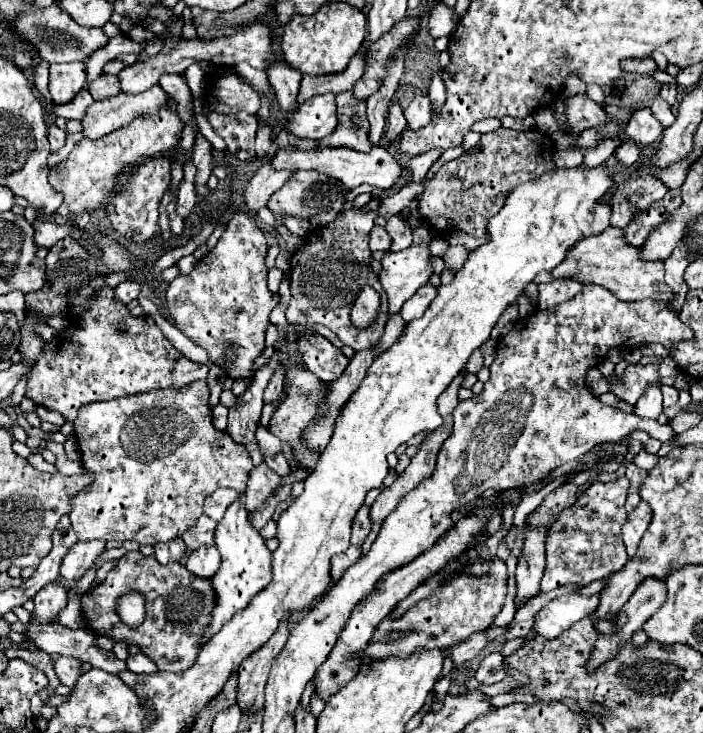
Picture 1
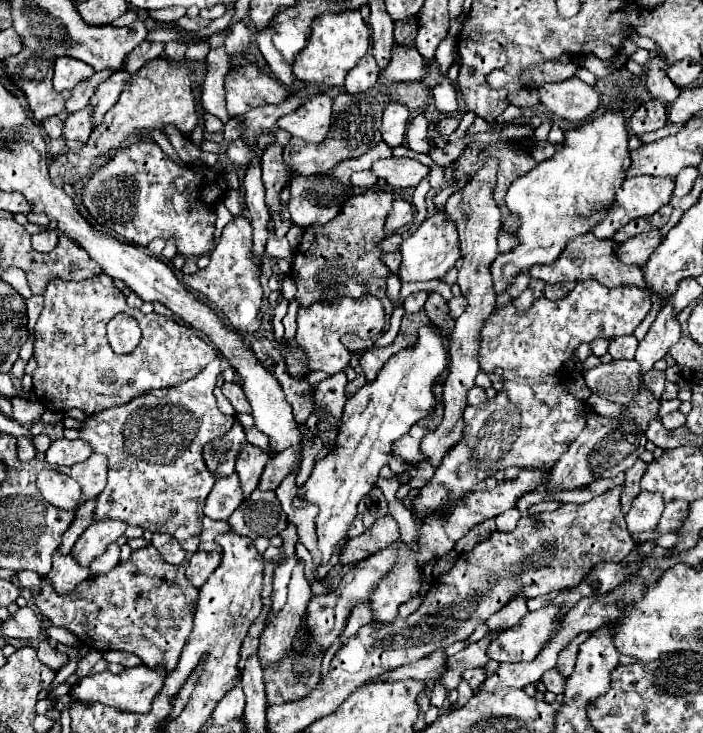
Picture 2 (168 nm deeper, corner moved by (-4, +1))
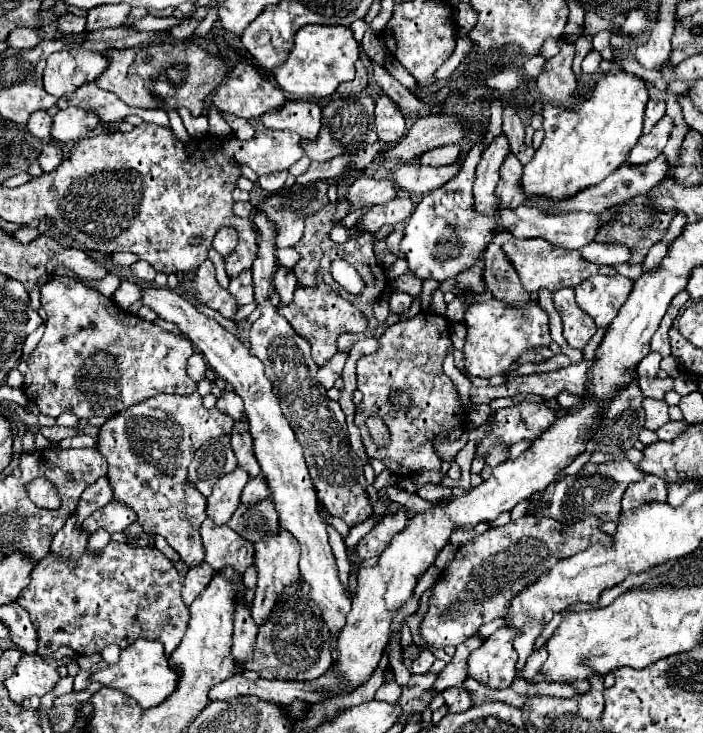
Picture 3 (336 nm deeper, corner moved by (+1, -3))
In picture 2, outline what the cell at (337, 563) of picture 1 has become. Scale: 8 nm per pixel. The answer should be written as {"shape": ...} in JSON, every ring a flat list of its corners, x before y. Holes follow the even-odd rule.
{"shape":[[382,516,370,530,360,534,358,538,350,538,350,542,344,546,340,554,340,564,350,564,350,562,360,562,378,550,384,550,386,546,394,544,400,538,398,534,398,524,392,516]]}

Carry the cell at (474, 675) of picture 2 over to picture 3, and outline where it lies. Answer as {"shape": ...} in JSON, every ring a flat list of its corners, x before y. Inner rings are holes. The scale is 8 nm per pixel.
{"shape":[[463,686,449,688,441,696,445,698,445,702,449,706,449,712,461,712,461,710,467,710,469,706,473,706,473,696]]}

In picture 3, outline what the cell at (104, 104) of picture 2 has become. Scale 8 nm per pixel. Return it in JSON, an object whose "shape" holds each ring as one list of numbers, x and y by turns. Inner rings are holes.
{"shape":[[65,108,59,110,53,118,53,128,51,128,51,138,63,142,63,144,75,144,83,138,89,138,95,134,99,128,101,118,93,114,91,110,83,108]]}

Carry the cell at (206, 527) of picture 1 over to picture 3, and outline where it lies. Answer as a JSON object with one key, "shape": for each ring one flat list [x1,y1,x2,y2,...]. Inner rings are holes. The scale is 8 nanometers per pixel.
{"shape":[[209,518,199,528,205,548,205,560,219,570,223,566,235,566,237,572,245,572,247,566,253,564,255,550,253,544,235,534,229,526,215,526]]}

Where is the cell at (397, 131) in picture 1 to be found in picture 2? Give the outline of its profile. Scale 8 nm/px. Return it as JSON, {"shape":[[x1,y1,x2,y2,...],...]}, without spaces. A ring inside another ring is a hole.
{"shape":[[390,102,386,108,384,108,384,120,382,120,382,140,388,144,388,146,400,146,404,144,404,138,406,138,406,128,408,128,408,108,398,104,398,102]]}

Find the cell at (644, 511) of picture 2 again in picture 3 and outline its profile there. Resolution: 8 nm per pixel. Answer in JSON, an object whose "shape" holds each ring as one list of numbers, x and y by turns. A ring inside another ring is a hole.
{"shape":[[645,474,645,478,633,486,629,486,623,494,621,500,621,508,625,510,633,510,641,504,647,502,665,502,667,500,667,490,665,490,665,482,653,474]]}

